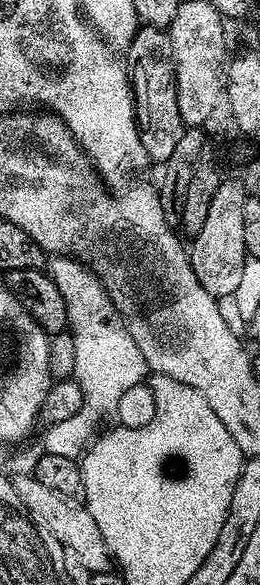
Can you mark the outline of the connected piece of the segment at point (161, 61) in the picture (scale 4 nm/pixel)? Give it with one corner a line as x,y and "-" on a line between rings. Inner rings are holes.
148,25
138,26
127,54
127,74
137,116
139,147
145,150
147,158
154,159
157,165
163,165
187,130
183,117
179,117
179,93
168,30

